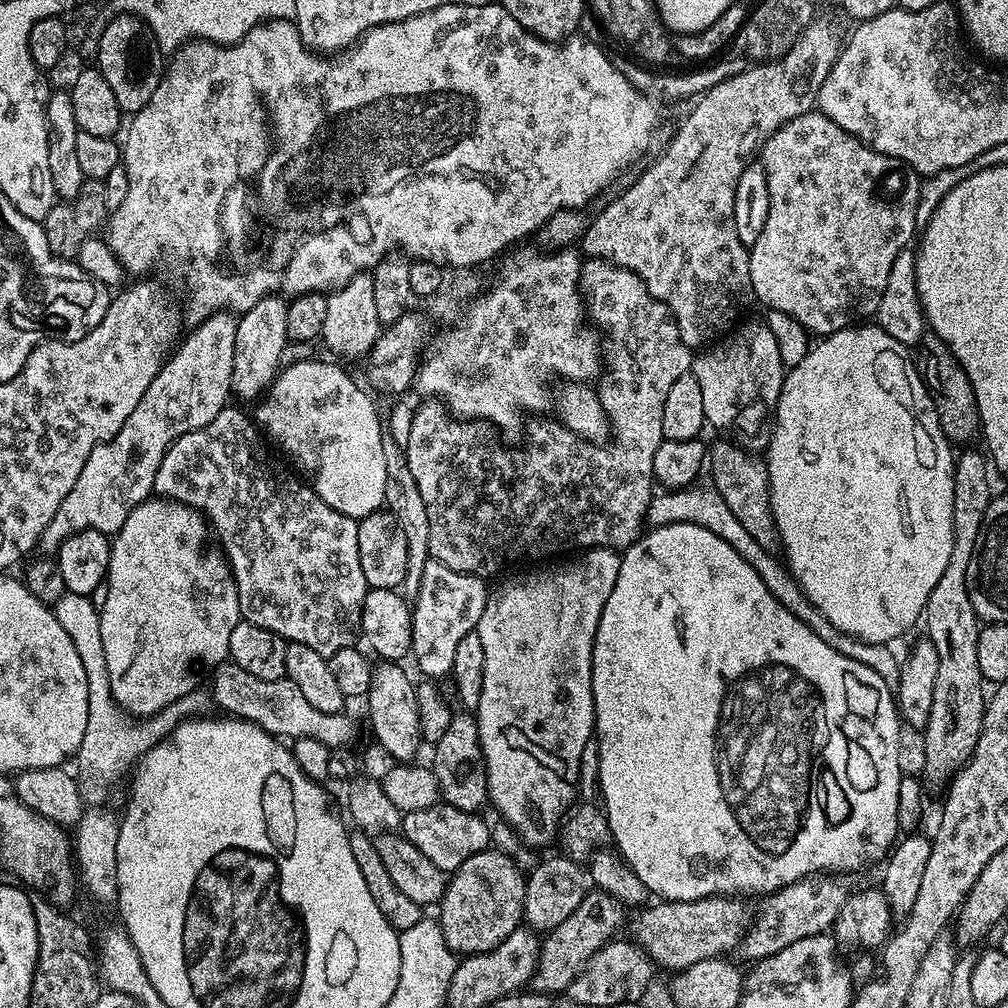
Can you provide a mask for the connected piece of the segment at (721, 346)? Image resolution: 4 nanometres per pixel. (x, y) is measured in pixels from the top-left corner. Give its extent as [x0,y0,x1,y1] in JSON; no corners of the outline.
[690,323,786,446]

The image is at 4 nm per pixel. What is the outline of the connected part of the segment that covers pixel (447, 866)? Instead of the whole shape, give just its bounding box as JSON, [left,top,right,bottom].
[402,802,489,874]

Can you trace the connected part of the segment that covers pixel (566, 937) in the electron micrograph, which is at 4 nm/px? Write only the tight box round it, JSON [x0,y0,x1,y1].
[530,890,625,994]

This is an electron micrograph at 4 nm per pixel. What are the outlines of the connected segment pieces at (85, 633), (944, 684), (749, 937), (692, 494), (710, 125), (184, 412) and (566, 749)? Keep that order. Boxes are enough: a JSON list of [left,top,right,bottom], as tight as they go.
[[54,591,210,805],[922,446,994,781],[738,873,852,962],[645,484,882,661],[582,18,842,350],[39,310,237,554],[474,548,621,844]]

